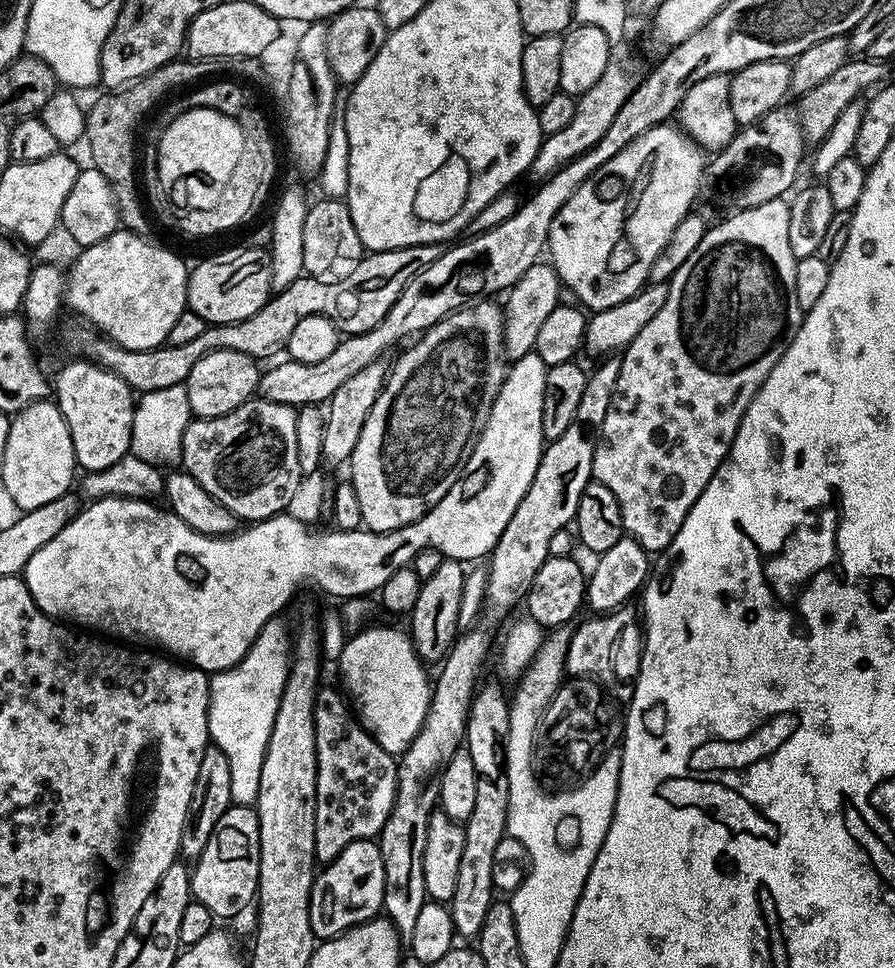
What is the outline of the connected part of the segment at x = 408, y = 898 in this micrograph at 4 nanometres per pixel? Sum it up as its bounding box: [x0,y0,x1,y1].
[378,355,620,938]

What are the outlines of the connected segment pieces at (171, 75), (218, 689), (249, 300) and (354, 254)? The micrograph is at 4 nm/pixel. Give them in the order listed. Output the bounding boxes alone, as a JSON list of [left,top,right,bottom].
[[86,58,222,237],[208,618,290,806],[187,247,273,325],[302,198,366,284]]

